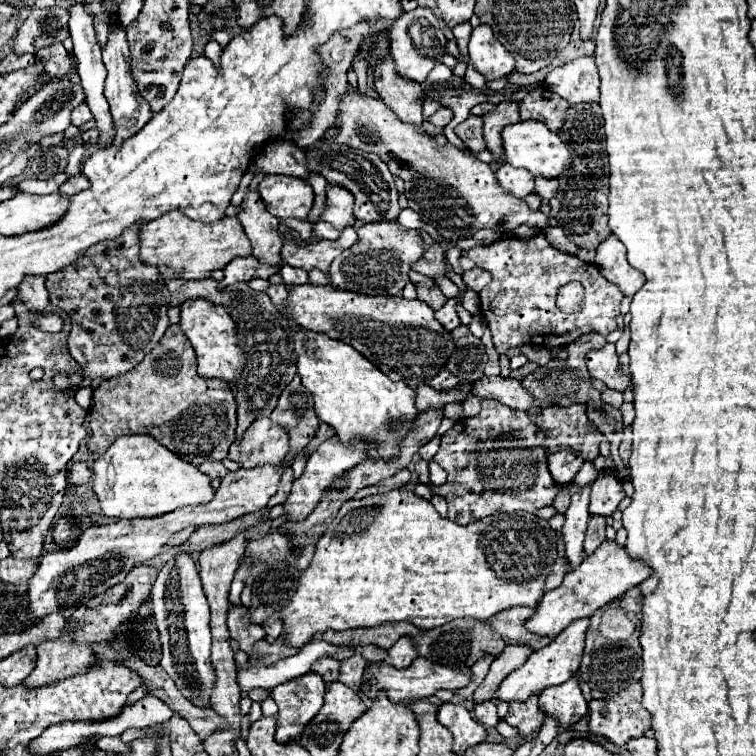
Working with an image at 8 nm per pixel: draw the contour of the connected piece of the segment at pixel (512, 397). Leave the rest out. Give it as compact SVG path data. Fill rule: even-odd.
M483 376L477 382L471 382L471 394L479 398L493 398L513 410L529 410L533 396L523 390L519 380L501 378L501 376Z

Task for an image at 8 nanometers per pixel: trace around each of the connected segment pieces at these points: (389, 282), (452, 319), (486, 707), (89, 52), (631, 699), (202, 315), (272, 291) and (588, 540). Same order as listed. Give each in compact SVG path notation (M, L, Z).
M373 222L357 228L357 242L337 256L329 276L335 288L359 294L397 294L409 282L409 266L423 254L423 240L415 230L405 230L399 222Z
M451 298L451 300L447 300L447 304L441 308L441 310L437 310L435 312L435 318L443 324L443 328L447 328L449 332L451 330L455 330L459 324L461 324L461 320L459 320L459 316L457 316L457 312L455 312L455 298Z
M479 702L473 704L473 716L483 724L483 726L495 726L499 722L497 718L497 708L493 702Z
M71 2L69 8L67 8L67 12L69 12L69 30L71 30L71 40L73 40L73 52L75 52L75 58L77 58L77 72L79 72L81 82L83 82L85 102L91 108L91 112L95 116L95 122L97 122L97 128L101 132L97 146L103 148L103 146L109 146L111 144L111 138L115 136L115 128L113 128L113 118L109 114L109 102L107 102L107 98L103 94L103 82L107 78L107 70L103 66L101 48L99 48L97 38L95 38L93 14L85 8L83 2Z
M639 682L623 688L617 694L607 694L601 700L589 702L589 730L595 736L603 736L611 740L615 746L625 746L627 740L643 736L645 730L649 728L651 728L651 718L647 710L641 706L641 684Z
M203 298L187 300L181 304L181 330L189 338L197 354L197 374L205 378L219 378L231 388L237 386L239 374L243 370L243 350L237 344L237 326L233 318L223 310L223 306L211 304Z
M275 284L275 286L269 286L269 288L267 288L267 294L271 296L271 300L273 300L273 304L275 304L277 308L285 308L285 306L287 306L289 292L287 292L285 284Z
M591 518L585 536L585 554L593 554L595 548L605 540L605 518Z

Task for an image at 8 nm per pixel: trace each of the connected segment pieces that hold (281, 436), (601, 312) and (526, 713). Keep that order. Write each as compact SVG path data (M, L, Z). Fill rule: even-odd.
M269 416L257 418L251 428L247 428L247 432L243 434L243 438L237 438L231 448L229 448L229 460L241 464L243 468L255 468L261 464L279 464L289 452L289 442L287 442L287 430L283 430L283 426L271 422Z
M537 232L529 240L505 238L489 246L475 246L463 250L463 256L471 258L479 268L491 272L491 282L479 292L479 310L487 320L499 354L523 344L563 348L583 334L597 332L607 336L617 330L615 318L619 316L619 304L623 300L621 290L607 282L595 264L581 262L577 256L555 250L543 232ZM573 280L583 284L585 300L577 314L563 314L555 306L555 296L561 286Z
M531 696L527 702L511 702L505 722L519 730L521 738L535 734L543 726L545 714L539 710L537 696Z

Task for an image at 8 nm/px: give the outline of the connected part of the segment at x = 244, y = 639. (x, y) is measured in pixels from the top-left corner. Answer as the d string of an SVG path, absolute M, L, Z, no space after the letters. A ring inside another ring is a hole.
M245 606L229 608L229 632L231 638L239 642L239 650L243 650L247 656L253 656L255 642L263 638L263 628L249 622L249 612Z

